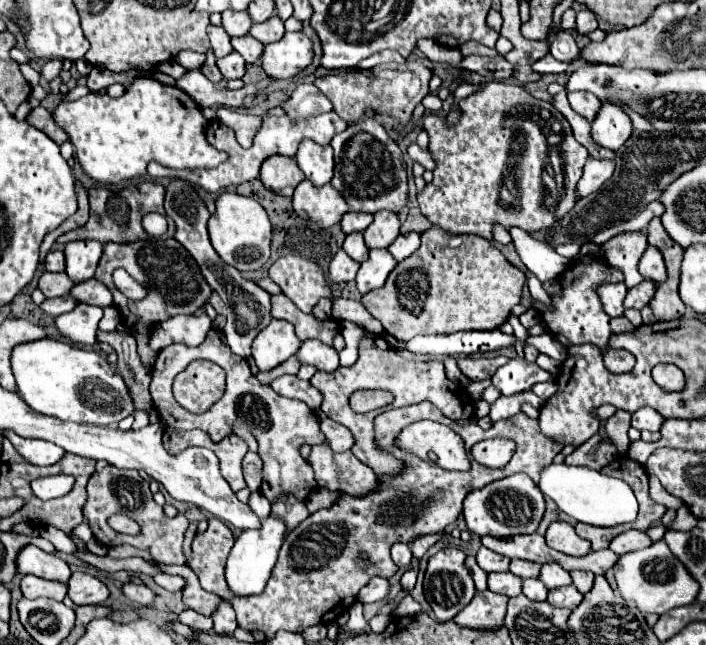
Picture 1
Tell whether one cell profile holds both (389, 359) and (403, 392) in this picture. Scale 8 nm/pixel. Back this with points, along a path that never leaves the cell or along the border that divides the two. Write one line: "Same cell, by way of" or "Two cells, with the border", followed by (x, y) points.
Same cell, by way of (401, 376)

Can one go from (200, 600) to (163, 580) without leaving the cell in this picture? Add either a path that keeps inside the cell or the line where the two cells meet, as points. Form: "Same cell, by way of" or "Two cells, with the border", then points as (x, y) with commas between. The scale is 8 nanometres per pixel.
Two cells, with the border (161, 572), (164, 572), (165, 574), (174, 572), (175, 574), (182, 576), (186, 580), (186, 584), (183, 590)

